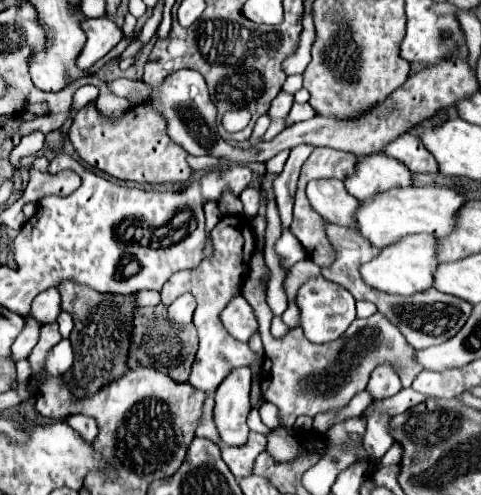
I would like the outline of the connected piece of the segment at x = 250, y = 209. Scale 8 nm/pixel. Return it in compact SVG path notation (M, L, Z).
M245 188L241 194L239 194L241 202L243 202L243 214L247 218L255 218L257 212L259 212L259 204L261 204L261 196L259 196L259 190L257 188Z

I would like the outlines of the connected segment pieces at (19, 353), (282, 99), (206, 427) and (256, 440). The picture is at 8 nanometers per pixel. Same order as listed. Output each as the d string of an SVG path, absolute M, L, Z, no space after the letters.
M27 316L27 320L29 320L27 326L23 328L23 332L17 336L15 344L11 346L11 356L9 356L11 362L19 362L21 358L27 358L39 340L39 328L41 326L31 316Z
M279 92L277 98L273 100L271 108L269 108L269 116L273 118L273 124L269 126L269 130L267 130L261 138L249 138L249 144L251 144L251 146L257 146L257 144L261 144L261 142L269 142L275 134L279 134L279 132L283 130L283 118L289 114L293 102L295 102L295 100L293 100L291 94Z
M213 394L207 396L205 406L203 406L203 414L205 414L205 418L199 424L195 435L201 438L207 438L219 445L221 440L213 421Z
M249 432L249 440L243 446L221 446L221 458L229 466L235 478L245 478L253 472L255 458L265 450L267 438L257 432Z

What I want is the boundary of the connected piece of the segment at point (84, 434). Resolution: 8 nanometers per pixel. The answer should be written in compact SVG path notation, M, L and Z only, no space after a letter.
M69 416L67 424L87 442L93 442L97 436L97 422L89 416Z

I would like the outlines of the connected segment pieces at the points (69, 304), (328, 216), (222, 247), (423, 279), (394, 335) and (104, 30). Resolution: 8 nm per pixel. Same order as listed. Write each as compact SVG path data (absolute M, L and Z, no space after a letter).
M65 280L57 286L61 294L61 308L73 314L75 328L71 332L71 344L75 352L73 376L83 386L85 394L97 392L101 384L109 384L127 370L127 350L129 350L129 332L133 328L133 296L113 296L95 292L89 286Z
M311 180L307 184L307 198L315 212L325 220L341 226L353 226L353 212L357 210L357 198L349 196L343 180Z
M223 216L219 224L211 232L213 238L213 256L197 266L193 272L177 272L173 274L163 290L161 290L161 300L165 306L169 306L177 296L191 292L197 298L197 310L195 310L195 326L199 332L199 352L195 356L189 384L193 388L199 388L203 392L215 392L217 386L223 382L223 378L239 366L247 366L253 362L259 362L261 356L255 354L247 342L239 342L233 336L225 332L225 328L219 322L219 312L225 308L225 304L239 294L241 284L247 276L247 266L251 260L251 254L255 250L255 240L251 234L251 228L245 218L241 216Z
M413 234L405 236L399 242L385 246L373 260L361 266L361 276L367 286L387 292L387 294L399 294L409 296L423 292L433 286L433 268L437 268L437 252L435 252L435 236L425 234Z
M375 312L365 320L355 320L343 336L327 344L305 340L301 328L289 330L289 336L283 338L273 338L269 328L259 332L265 346L265 400L279 408L281 424L287 430L293 428L293 422L301 414L315 416L317 412L337 408L337 404L347 404L357 392L365 390L377 364L397 364L403 386L411 386L415 374L423 370L419 364L413 364L413 348L409 348L399 328L381 316L381 312Z
M107 16L95 20L81 20L81 30L87 36L83 50L75 60L75 66L81 70L89 70L95 62L107 56L123 38L123 32Z

